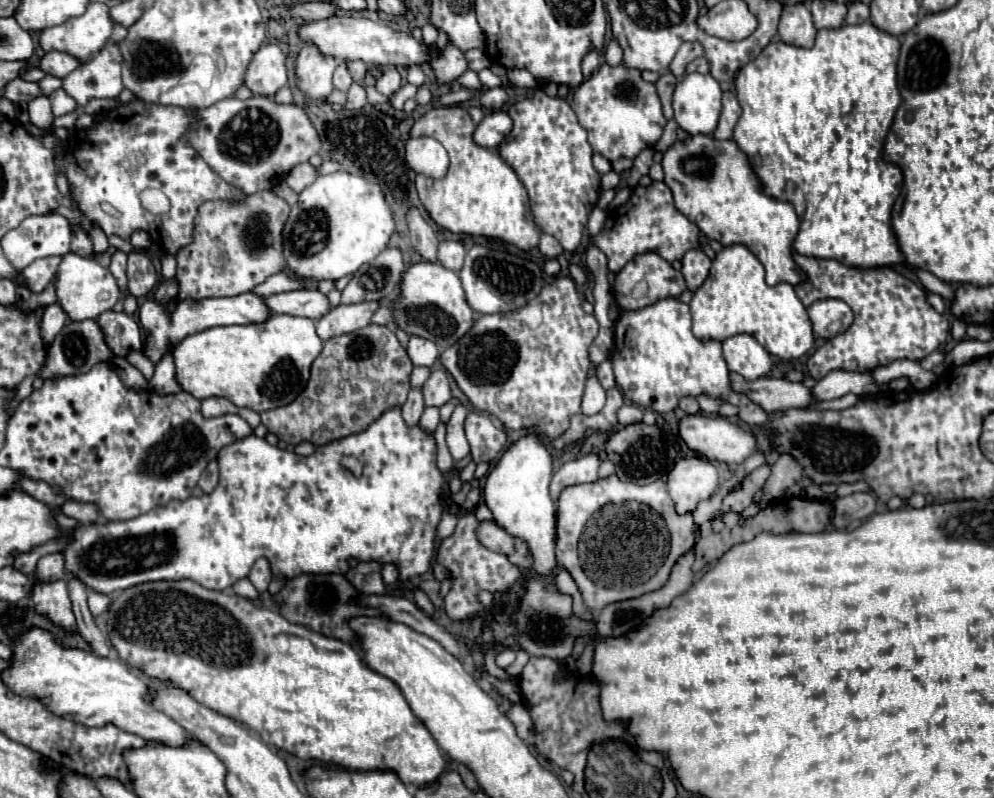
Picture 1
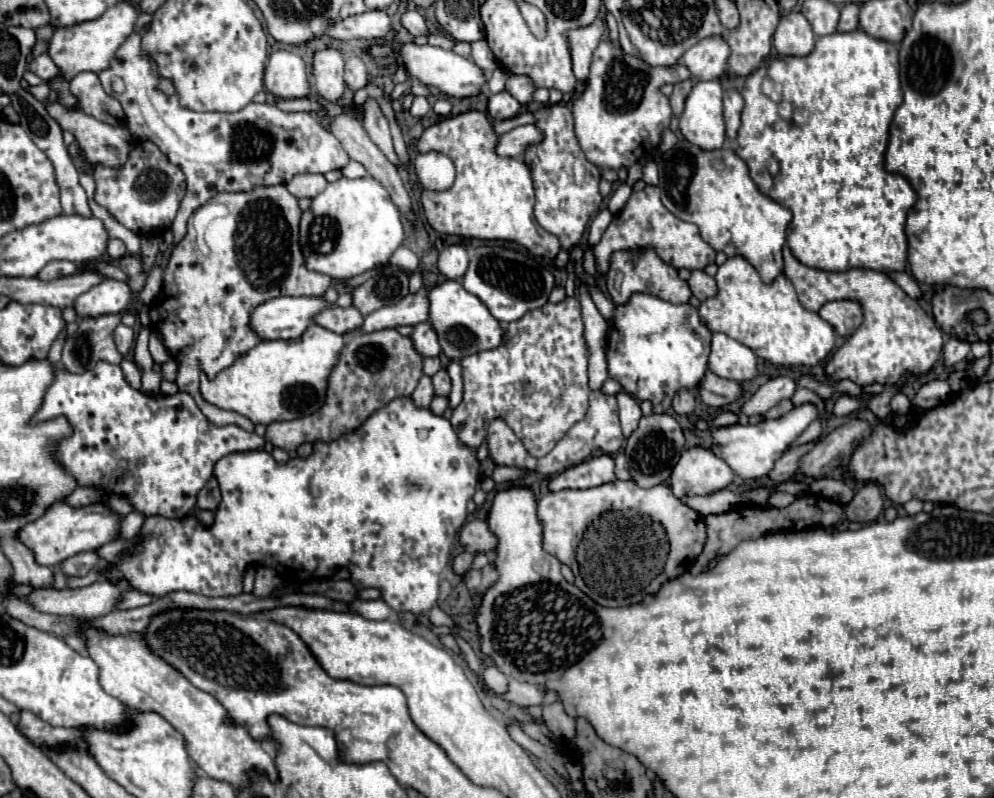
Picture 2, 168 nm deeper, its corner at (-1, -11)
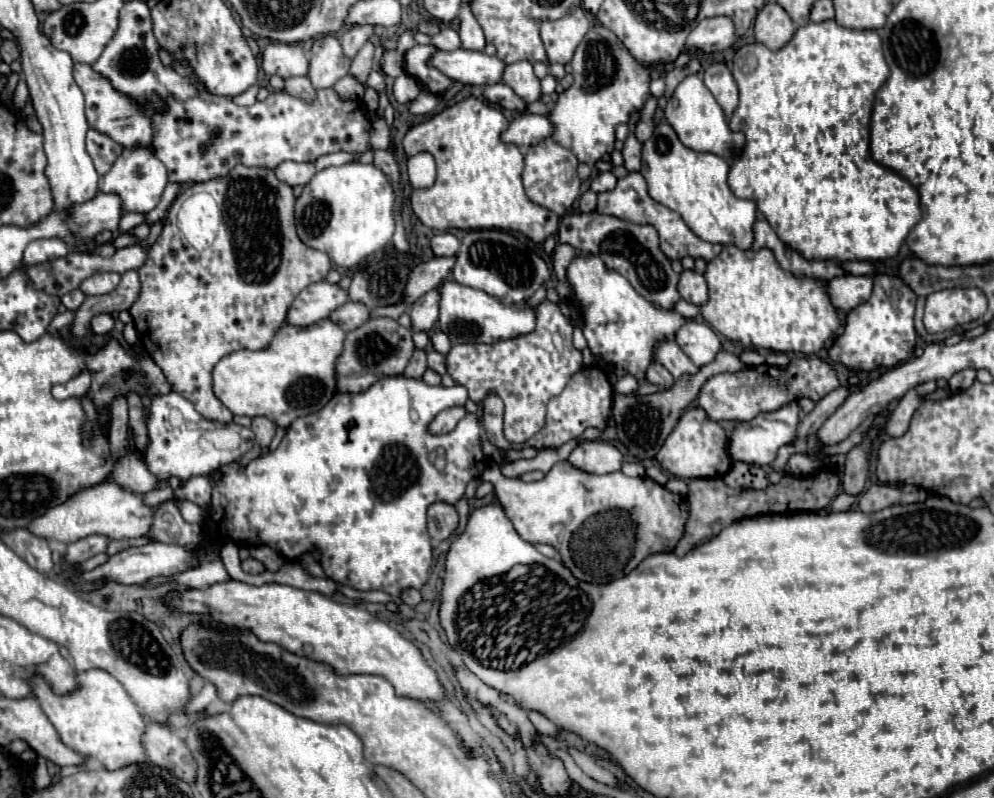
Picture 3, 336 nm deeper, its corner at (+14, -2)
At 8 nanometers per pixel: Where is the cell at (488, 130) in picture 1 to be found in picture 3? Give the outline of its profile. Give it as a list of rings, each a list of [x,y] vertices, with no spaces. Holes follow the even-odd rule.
[[[519,113],[513,121],[509,121],[509,127],[501,133],[501,141],[515,143],[517,147],[529,147],[529,145],[537,145],[551,133],[553,133],[553,125],[549,123],[547,115]]]

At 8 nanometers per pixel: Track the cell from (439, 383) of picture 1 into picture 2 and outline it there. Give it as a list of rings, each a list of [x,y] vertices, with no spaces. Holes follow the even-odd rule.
[[[444,368],[438,370],[438,372],[432,376],[432,384],[434,384],[436,394],[440,394],[440,396],[448,396],[448,394],[450,394],[450,378],[448,378],[448,372],[446,372]]]

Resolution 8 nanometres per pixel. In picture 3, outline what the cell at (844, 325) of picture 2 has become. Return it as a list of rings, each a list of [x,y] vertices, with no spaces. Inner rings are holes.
[[[841,275],[827,283],[827,295],[835,311],[851,311],[871,295],[871,277]]]

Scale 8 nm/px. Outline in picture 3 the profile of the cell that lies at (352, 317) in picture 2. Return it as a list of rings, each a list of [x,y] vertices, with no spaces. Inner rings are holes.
[[[347,301],[345,305],[337,307],[329,319],[333,323],[337,323],[343,331],[353,331],[357,329],[357,325],[363,325],[365,321],[369,321],[369,307],[355,303],[355,301]]]

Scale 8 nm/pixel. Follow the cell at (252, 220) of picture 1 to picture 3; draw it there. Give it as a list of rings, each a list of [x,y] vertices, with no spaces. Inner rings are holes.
[[[237,165],[237,169],[233,169],[227,179],[189,185],[179,193],[177,201],[181,203],[181,199],[185,201],[185,197],[199,191],[211,193],[221,209],[221,225],[215,241],[207,249],[195,251],[181,231],[175,233],[177,217],[173,201],[163,221],[163,231],[155,245],[149,249],[145,265],[139,269],[141,293],[139,299],[131,305],[129,313],[137,327],[141,345],[149,349],[151,359],[165,373],[171,389],[191,401],[203,417],[231,423],[233,413],[213,395],[211,389],[213,365],[221,357],[239,349],[265,349],[273,339],[273,333],[283,325],[285,313],[295,295],[305,287],[323,281],[331,269],[331,261],[325,253],[301,245],[297,231],[293,229],[293,189],[279,181],[271,169]]]

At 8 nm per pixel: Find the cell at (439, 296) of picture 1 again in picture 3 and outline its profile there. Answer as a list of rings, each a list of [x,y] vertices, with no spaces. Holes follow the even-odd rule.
[[[451,279],[443,281],[439,287],[439,331],[443,331],[453,345],[457,343],[493,343],[501,339],[509,339],[521,333],[531,333],[535,329],[535,315],[531,307],[539,305],[546,300],[546,288],[541,286],[537,293],[519,305],[501,305],[495,297],[489,297],[487,293],[465,287],[461,283],[455,283]]]

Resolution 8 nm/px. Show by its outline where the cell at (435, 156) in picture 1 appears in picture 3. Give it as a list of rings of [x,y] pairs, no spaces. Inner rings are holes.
[[[421,151],[407,159],[409,181],[415,189],[431,187],[435,183],[435,157],[427,151]]]

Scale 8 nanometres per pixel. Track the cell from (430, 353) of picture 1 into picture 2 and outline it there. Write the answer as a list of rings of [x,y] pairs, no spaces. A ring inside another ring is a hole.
[[[422,322],[414,326],[414,334],[412,340],[416,344],[416,350],[428,358],[428,356],[438,356],[440,354],[440,344],[436,338],[436,330],[432,330],[430,322]]]

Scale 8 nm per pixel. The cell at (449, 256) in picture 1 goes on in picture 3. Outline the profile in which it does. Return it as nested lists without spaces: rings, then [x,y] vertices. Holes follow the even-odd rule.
[[[441,233],[431,239],[431,249],[437,257],[455,257],[459,249],[459,239],[451,233]]]

